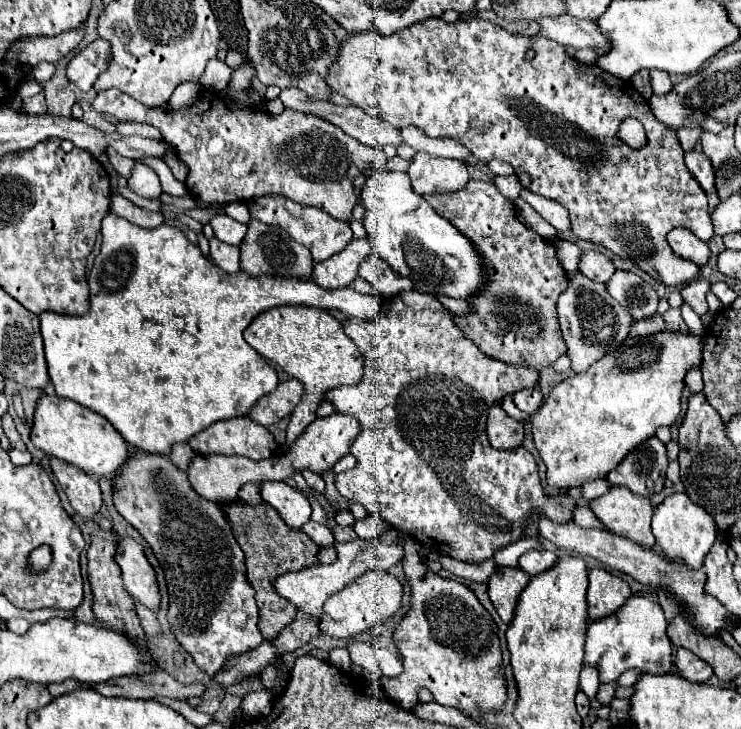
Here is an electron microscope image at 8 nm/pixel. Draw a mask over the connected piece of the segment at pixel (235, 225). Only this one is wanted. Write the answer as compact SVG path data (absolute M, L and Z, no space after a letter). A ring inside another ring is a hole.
M216 214L212 220L210 220L210 226L214 228L214 236L220 240L220 242L226 242L226 244L234 244L238 246L246 234L246 224L230 218L228 214Z

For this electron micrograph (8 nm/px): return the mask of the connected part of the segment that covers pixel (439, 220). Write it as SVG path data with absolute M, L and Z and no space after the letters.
M376 170L374 174L368 176L362 192L360 192L360 200L366 208L366 231L372 248L376 252L380 252L386 262L390 264L390 268L394 268L394 272L408 276L414 282L414 290L422 292L422 294L444 294L450 298L460 298L466 300L468 296L476 294L484 282L484 274L482 274L482 258L478 256L478 252L474 252L474 246L466 240L466 236L462 236L446 218L438 216L434 212L434 208L418 194L414 194L414 190L410 188L410 180L406 172L398 172L398 170Z

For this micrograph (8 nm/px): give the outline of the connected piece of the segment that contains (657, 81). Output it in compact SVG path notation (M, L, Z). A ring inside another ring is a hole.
M650 70L650 84L652 84L654 94L666 94L672 88L668 74L662 72L662 70Z

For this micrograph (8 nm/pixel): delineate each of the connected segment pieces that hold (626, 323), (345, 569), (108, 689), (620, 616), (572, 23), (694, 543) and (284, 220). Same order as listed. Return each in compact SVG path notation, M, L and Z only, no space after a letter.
M574 274L566 292L558 298L558 318L562 324L562 334L568 346L568 358L572 360L574 372L586 372L596 360L600 360L610 350L616 350L630 334L632 314L628 308L620 306L606 290L604 284L588 280L584 274Z
M386 528L378 538L374 540L354 540L354 542L336 542L336 550L338 550L338 560L334 564L318 564L318 566L310 566L298 572L288 572L278 576L278 580L274 582L276 592L282 594L282 598L290 600L298 610L312 614L314 618L320 616L322 604L326 602L326 598L338 590L342 590L344 586L348 586L350 582L354 582L358 576L362 576L368 570L380 568L380 570L388 570L392 568L396 562L400 562L404 558L404 548L402 548L402 534L396 528Z
M156 672L146 678L114 678L106 684L94 684L94 690L102 696L124 696L124 698L178 698L186 700L188 696L200 696L204 692L204 684L184 686L176 682L170 674Z
M630 596L618 612L586 624L584 664L598 670L602 684L618 680L620 674L630 668L648 674L666 674L672 666L672 644L666 636L666 626L660 604L644 596Z
M556 16L556 18L542 18L538 20L540 34L546 38L572 46L572 48L596 48L608 54L612 50L610 40L600 32L600 28L594 22L588 20L574 20L572 16Z
M686 494L668 496L656 508L654 518L652 518L652 532L654 532L656 542L662 548L664 556L682 558L686 562L686 566L690 566L690 568L702 568L710 546L716 540L716 530L718 528L714 524L714 518L704 508L694 504Z
M260 196L260 198L248 202L248 210L250 210L252 218L256 218L264 224L270 224L270 226L284 228L290 236L294 236L296 242L304 244L312 252L314 262L322 262L322 260L330 258L334 252L340 252L342 246L346 246L348 240L352 238L352 230L350 230L348 222L336 220L330 214L322 212L320 208L294 204L292 200L286 200L284 196Z

